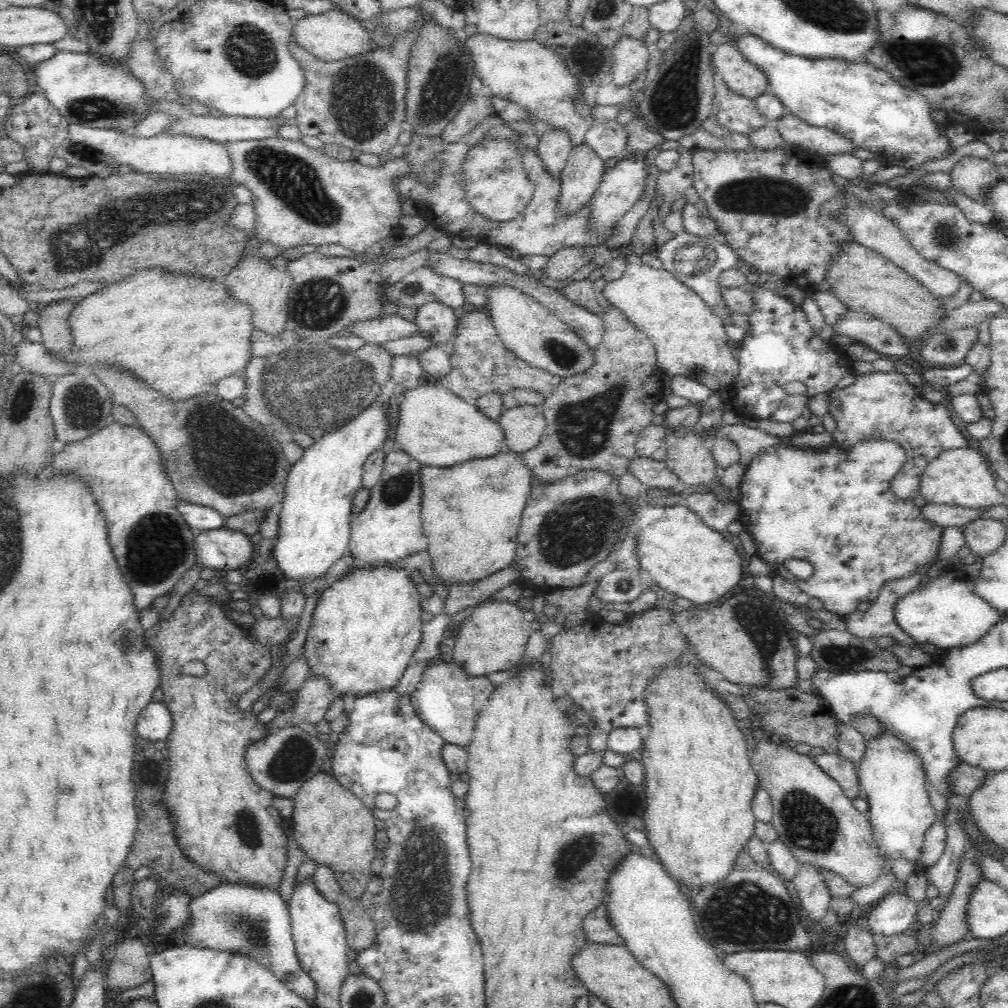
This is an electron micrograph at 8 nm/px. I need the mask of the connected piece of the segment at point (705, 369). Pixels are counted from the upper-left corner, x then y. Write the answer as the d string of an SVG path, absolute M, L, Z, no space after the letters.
M634 254L626 270L602 288L602 296L652 341L659 375L693 378L712 392L730 385L739 371L739 364L732 354L733 345L724 332L722 319L671 272L660 265L646 264L640 257Z

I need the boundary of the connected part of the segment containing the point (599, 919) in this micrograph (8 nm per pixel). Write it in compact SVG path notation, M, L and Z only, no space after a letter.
M605 903L594 907L582 921L582 930L588 941L602 944L622 945L622 939L607 921Z

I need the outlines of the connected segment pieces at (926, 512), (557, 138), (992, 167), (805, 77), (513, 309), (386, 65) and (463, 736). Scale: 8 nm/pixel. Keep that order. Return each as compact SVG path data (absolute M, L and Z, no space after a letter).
M928 504L921 506L922 521L940 527L940 529L948 529L951 527L962 527L980 516L984 509L966 509L963 506L938 506L937 504Z
M554 128L554 131L540 138L536 153L541 158L546 173L552 179L558 179L566 167L570 152L572 152L572 145L568 134L565 130Z
M966 155L960 157L950 172L952 187L976 201L983 202L983 191L1001 179L994 161Z
M734 34L732 44L740 51L744 61L760 69L774 97L778 97L788 112L812 126L821 126L847 138L855 147L863 148L882 158L892 166L905 166L910 169L935 158L945 158L954 152L949 150L947 138L938 132L938 125L931 120L930 105L926 99L911 88L901 86L894 78L868 62L851 62L844 58L806 58L789 54L763 42L754 34Z
M490 283L486 287L487 303L483 310L492 321L504 346L518 358L562 378L578 374L593 365L594 350L583 344L569 326L558 320L534 297L510 283Z
M420 13L420 22L410 33L401 35L392 46L381 48L376 45L374 50L366 54L358 54L358 56L333 62L323 62L314 58L298 45L294 45L294 41L291 40L289 50L304 72L304 86L302 92L294 100L296 116L291 122L298 127L302 135L316 136L324 145L336 144L336 146L349 148L351 151L358 150L358 152L374 154L378 157L390 152L394 146L399 144L398 137L403 132L409 55L418 38L418 31L426 21L428 21L427 17Z
M444 661L428 667L422 674L415 690L411 693L410 704L416 716L428 727L434 729L446 743L460 747L467 747L473 737L474 728L476 728L476 720L480 710L484 708L484 704L490 700L490 696L494 694L496 685L488 679L488 677L477 677L466 673L462 667L454 662L447 664Z

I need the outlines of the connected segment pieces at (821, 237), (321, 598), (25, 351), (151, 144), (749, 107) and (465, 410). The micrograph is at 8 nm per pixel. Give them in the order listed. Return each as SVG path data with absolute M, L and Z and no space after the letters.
M784 142L780 150L755 150L749 146L743 151L732 151L728 146L719 151L696 149L691 154L694 166L692 187L706 203L708 216L717 226L719 238L736 254L750 273L768 272L788 284L796 284L807 291L816 289L824 280L827 264L839 246L854 241L843 222L821 216L821 206L841 194L831 180L832 173L825 168L821 155Z
M356 568L356 571L318 596L304 640L304 659L309 676L323 678L336 692L335 696L370 696L392 690L400 682L409 661L419 648L423 633L421 611L420 597L414 584L410 583L409 573L403 568Z
M26 338L17 339L13 348L13 362L18 364L22 371L44 378L48 378L50 374L59 377L76 370L75 364L70 360L53 358L44 350L42 343L32 343Z
M69 124L69 138L72 149L86 160L106 161L116 165L130 166L138 173L158 177L191 178L194 175L205 175L216 181L231 177L233 174L232 159L227 145L218 144L205 138L191 136L171 136L163 132L150 138L134 136L131 131L118 133L114 129L90 128L80 124Z
M716 84L712 117L729 132L749 137L752 132L764 128L769 120L758 113L755 100L732 92L724 84Z
M435 382L406 389L398 404L394 440L410 458L438 468L465 460L486 458L504 450L503 432L497 421L486 418L476 405L462 400Z

